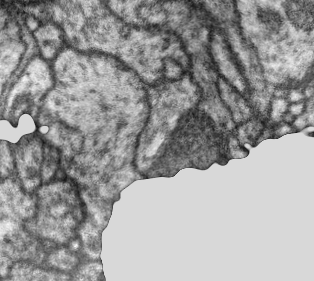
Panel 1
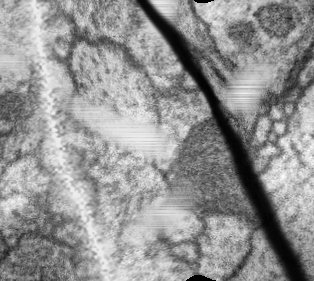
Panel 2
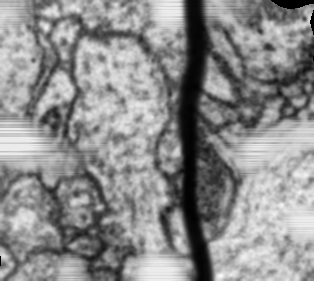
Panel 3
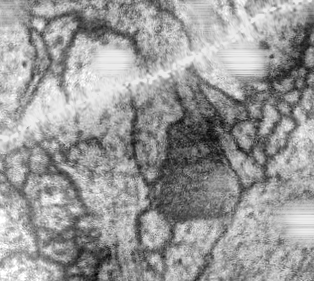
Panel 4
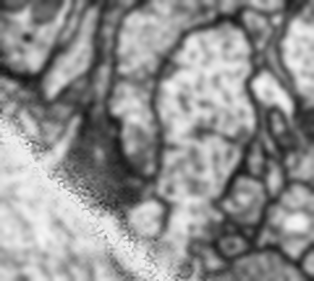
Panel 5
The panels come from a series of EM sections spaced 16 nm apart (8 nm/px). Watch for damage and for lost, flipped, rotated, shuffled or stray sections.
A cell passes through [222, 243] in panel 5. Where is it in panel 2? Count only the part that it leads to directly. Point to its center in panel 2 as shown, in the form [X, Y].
[68, 233]

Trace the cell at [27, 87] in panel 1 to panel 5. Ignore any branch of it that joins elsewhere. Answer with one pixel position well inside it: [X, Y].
[275, 104]

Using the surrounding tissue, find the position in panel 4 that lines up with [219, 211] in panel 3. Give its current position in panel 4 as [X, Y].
[225, 213]

